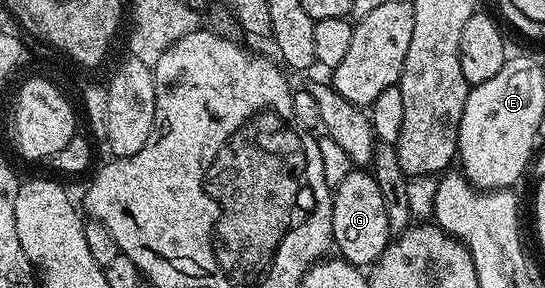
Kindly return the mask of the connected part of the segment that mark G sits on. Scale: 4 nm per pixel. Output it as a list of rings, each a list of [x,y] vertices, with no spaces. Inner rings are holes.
[[[351,170],[348,178],[340,182],[332,192],[333,247],[337,255],[357,268],[365,269],[375,264],[389,246],[392,235],[389,230],[387,211],[384,210],[383,195],[374,177],[366,170]]]

